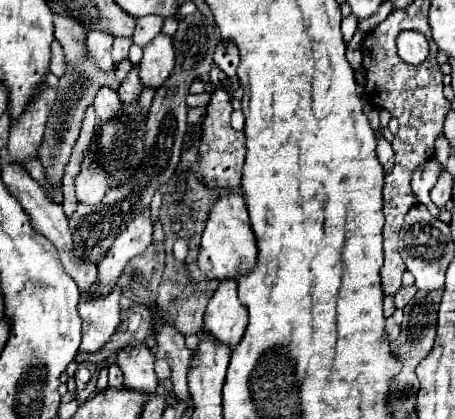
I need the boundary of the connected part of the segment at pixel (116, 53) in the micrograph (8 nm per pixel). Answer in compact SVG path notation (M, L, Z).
M115 37L115 41L113 41L113 49L111 49L113 61L115 61L115 63L119 63L119 61L127 59L127 55L129 55L129 47L131 47L131 39Z

